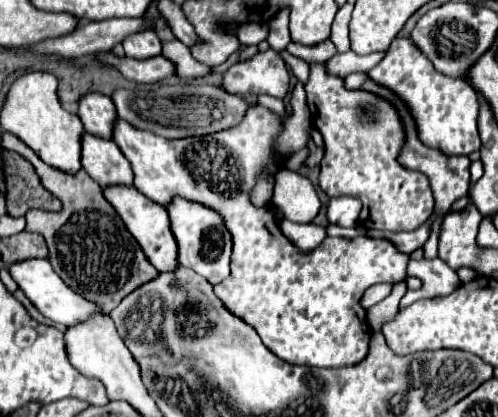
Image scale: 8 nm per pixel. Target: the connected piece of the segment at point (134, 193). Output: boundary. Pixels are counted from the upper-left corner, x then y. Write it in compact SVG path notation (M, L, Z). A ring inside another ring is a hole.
M104 186L104 198L114 206L114 210L124 220L128 232L138 240L146 258L156 266L158 272L170 272L178 266L178 246L170 230L168 212L164 206L152 202L144 194L140 194L134 186Z

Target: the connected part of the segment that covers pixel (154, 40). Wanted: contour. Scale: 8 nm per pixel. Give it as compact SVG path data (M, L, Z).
M146 30L146 34L132 34L122 44L126 56L130 58L150 58L150 56L158 56L162 50L162 44L154 30Z

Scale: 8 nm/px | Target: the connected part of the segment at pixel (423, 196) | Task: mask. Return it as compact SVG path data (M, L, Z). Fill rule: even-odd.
M310 64L310 80L306 82L306 96L312 110L314 126L322 132L324 138L324 158L320 164L318 186L330 196L358 196L364 200L364 216L362 224L366 228L376 230L416 230L422 226L434 212L434 196L430 190L430 182L422 172L406 170L398 164L398 152L404 144L404 130L398 118L398 112L386 100L362 92L362 90L346 90L342 78L328 76L324 64Z

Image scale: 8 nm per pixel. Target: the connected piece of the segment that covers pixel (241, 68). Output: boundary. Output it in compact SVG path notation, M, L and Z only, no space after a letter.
M268 48L266 52L254 54L250 60L240 60L240 62L232 64L222 74L222 88L228 94L236 94L236 96L268 94L268 96L274 96L274 98L286 98L286 94L288 94L288 80L290 80L290 76L288 76L288 68L286 68L284 60L280 58L278 52Z

